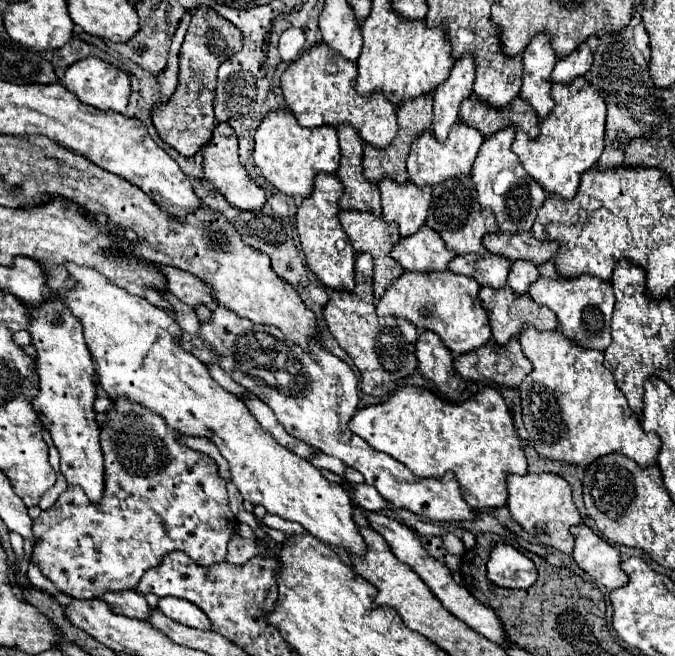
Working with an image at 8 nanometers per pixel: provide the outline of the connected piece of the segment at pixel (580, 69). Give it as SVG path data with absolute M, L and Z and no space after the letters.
M582 42L572 54L560 58L552 70L552 82L568 84L578 76L584 76L592 66L592 52L586 42Z

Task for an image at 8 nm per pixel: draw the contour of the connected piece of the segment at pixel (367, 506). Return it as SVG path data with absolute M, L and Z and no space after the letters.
M354 484L354 500L364 508L364 510L386 510L388 502L370 486L370 484Z

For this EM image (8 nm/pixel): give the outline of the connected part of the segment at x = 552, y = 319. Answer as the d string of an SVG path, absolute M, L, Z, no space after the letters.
M480 288L480 300L490 316L492 338L496 342L508 342L520 332L520 328L530 322L540 330L556 330L556 314L548 306L540 306L530 300L528 294L516 294L512 288Z

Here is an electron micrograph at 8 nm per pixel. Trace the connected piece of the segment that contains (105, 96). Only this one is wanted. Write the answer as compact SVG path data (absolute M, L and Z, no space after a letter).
M88 56L84 60L78 60L76 64L72 64L64 78L62 78L62 84L82 102L82 104L88 104L92 108L98 108L98 110L112 110L112 112L120 112L124 114L126 112L126 106L128 106L128 98L130 98L130 76L126 72L120 72L116 66L96 58L96 56Z

